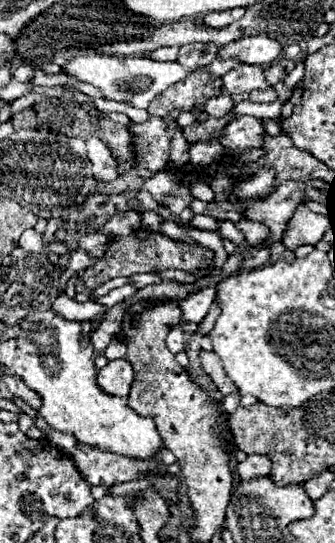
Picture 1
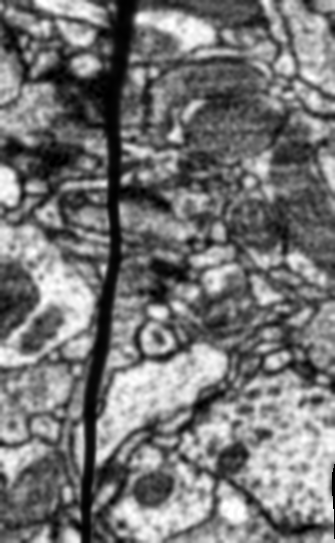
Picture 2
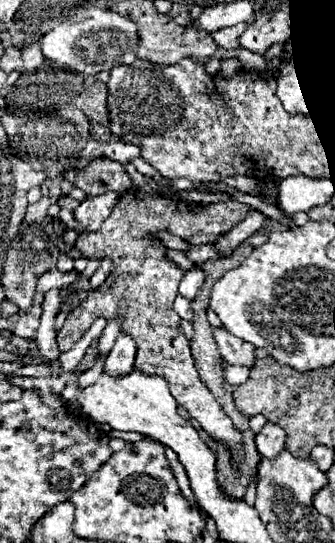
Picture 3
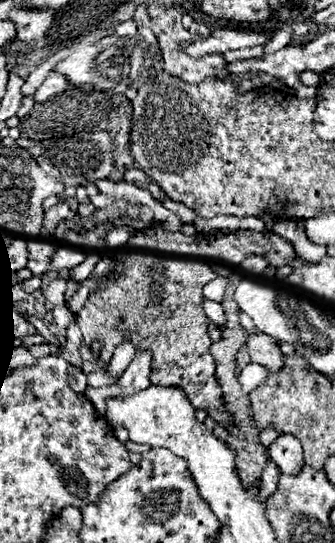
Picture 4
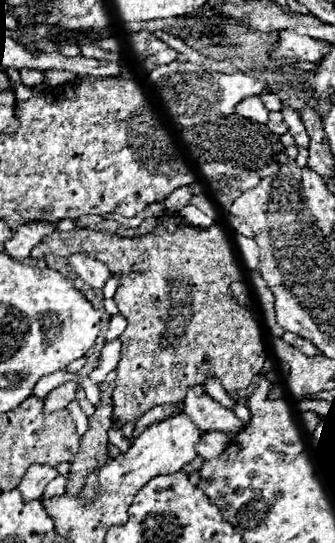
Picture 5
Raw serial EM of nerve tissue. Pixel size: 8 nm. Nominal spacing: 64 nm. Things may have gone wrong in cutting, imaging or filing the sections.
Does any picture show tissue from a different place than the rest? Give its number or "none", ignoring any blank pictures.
none

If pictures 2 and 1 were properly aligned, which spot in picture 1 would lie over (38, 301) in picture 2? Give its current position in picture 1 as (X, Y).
(263, 342)

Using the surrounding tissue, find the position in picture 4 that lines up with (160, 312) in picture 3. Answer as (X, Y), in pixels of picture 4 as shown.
(184, 312)

